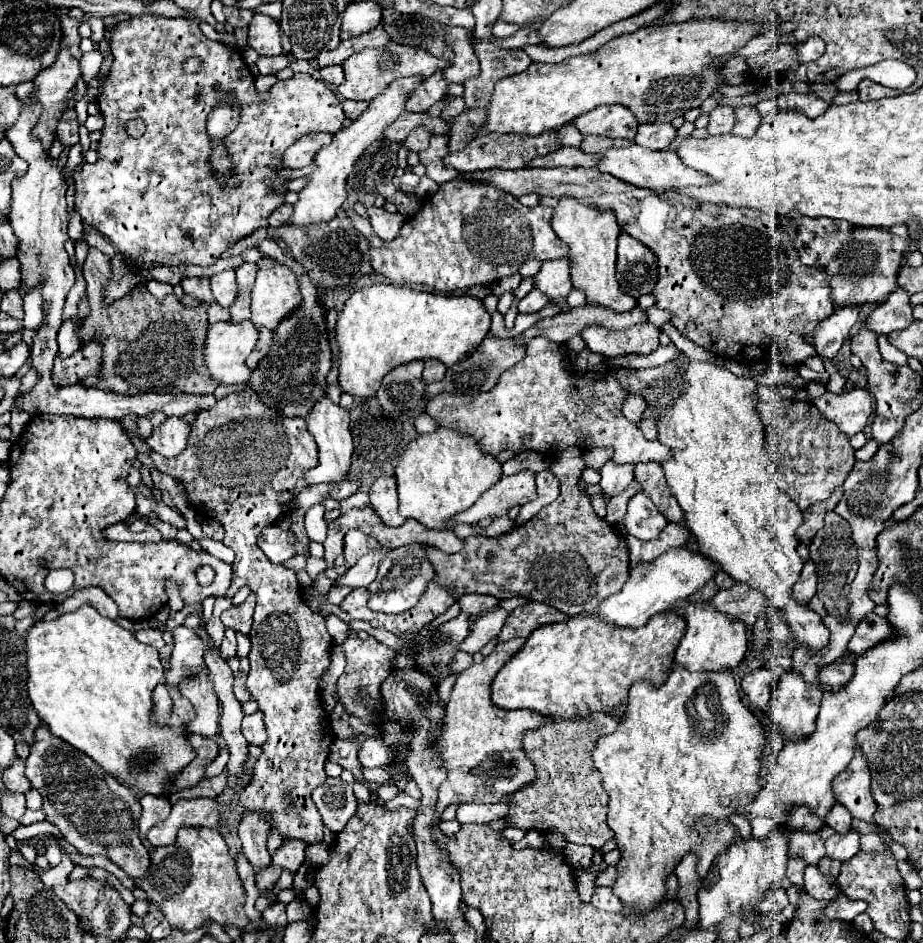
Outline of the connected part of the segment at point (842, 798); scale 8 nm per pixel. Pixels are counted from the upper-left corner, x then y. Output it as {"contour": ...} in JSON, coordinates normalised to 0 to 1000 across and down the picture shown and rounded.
{"contour":[[[924,802],[918,819],[907,821],[902,827],[902,842],[905,846],[924,863],[924,867],[946,872],[946,863],[950,853],[941,840],[944,831],[944,817],[939,812],[937,802]]]}

